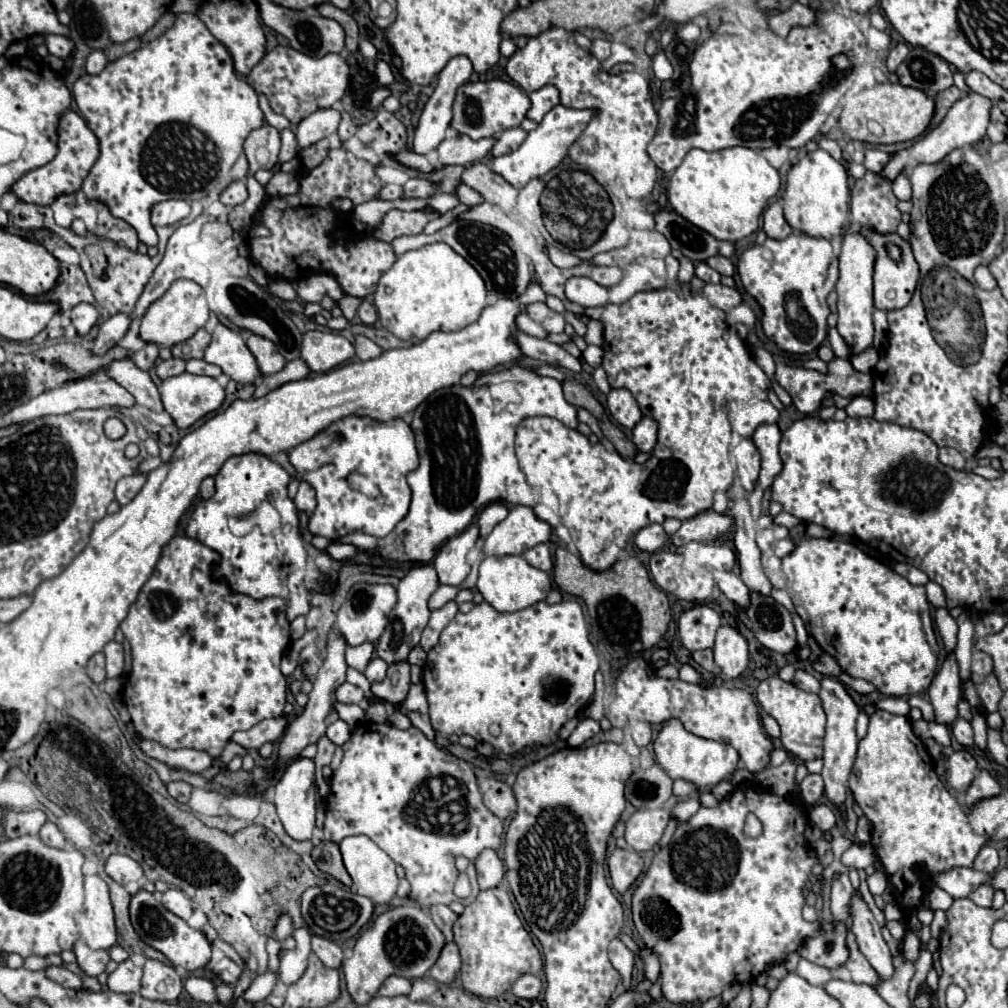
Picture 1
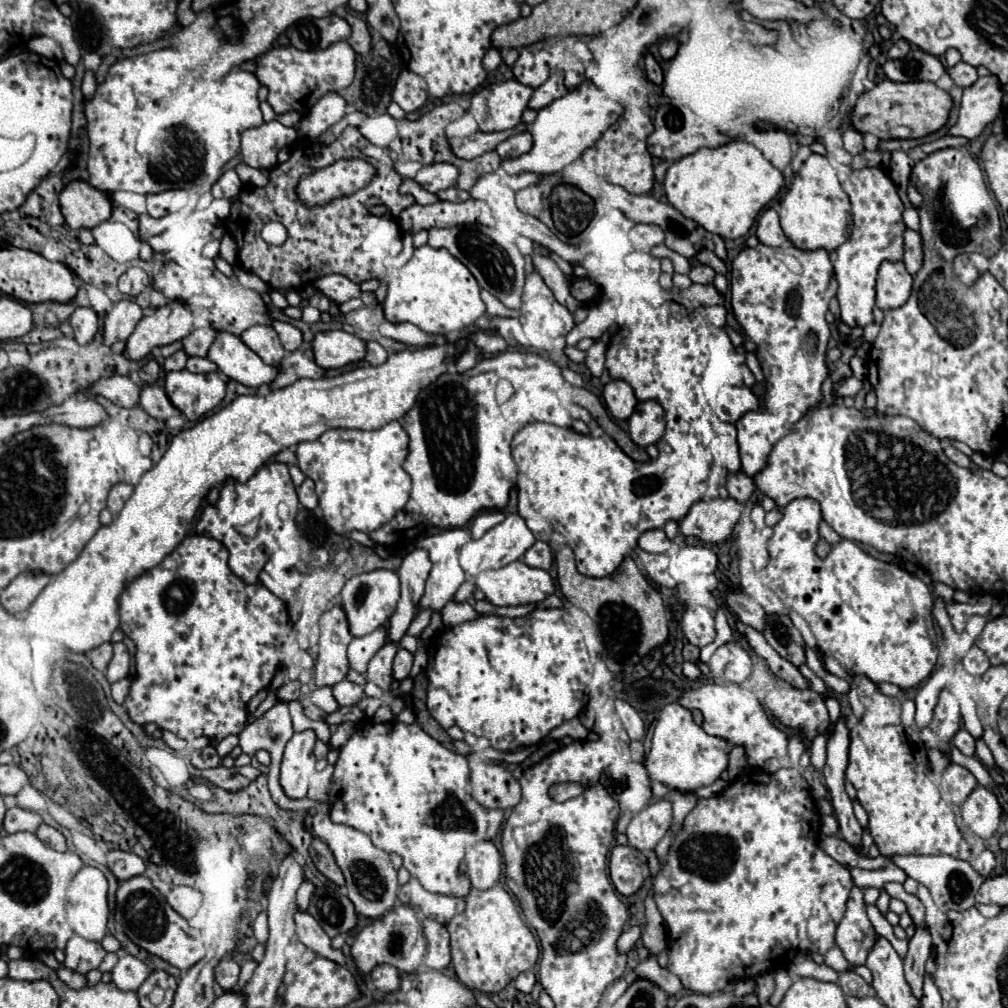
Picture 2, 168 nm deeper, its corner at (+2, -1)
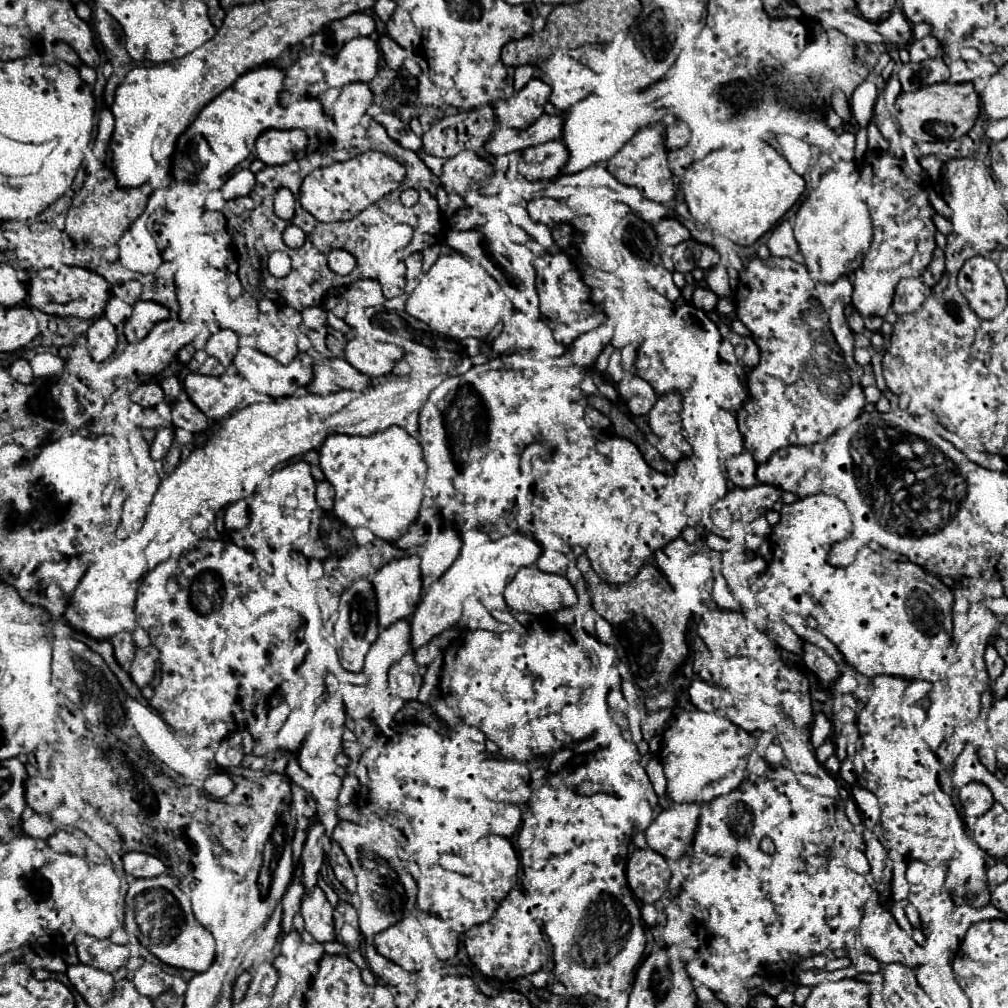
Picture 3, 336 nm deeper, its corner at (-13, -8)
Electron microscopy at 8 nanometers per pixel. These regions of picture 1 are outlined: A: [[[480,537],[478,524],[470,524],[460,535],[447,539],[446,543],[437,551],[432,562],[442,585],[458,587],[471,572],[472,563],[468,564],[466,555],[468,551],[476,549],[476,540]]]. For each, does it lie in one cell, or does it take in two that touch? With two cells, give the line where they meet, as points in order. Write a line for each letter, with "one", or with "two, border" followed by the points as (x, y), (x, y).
A: one

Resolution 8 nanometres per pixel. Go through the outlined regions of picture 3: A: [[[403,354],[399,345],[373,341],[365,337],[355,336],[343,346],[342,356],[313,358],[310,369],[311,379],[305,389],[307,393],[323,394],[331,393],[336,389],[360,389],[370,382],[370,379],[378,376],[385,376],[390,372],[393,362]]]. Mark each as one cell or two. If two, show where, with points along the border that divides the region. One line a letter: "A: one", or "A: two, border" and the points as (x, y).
A: two, border (342, 355), (354, 368), (370, 378)

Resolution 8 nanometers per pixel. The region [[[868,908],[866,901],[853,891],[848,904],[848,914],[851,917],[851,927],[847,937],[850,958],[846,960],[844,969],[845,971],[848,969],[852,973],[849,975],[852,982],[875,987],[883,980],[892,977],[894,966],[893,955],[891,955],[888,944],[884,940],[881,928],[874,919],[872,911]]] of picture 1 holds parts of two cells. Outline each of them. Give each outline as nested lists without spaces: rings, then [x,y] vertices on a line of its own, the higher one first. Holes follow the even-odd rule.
[[[853,891],[848,904],[848,914],[851,917],[849,932],[854,934],[862,955],[874,967],[880,979],[885,980],[894,973],[893,955],[884,940],[879,924],[868,908],[866,901]]]
[[[848,933],[847,944],[850,951],[850,958],[846,960],[844,966],[845,971],[848,969],[852,975],[849,975],[849,979],[854,983],[870,985],[875,987],[882,983],[878,973],[874,970],[874,967],[870,965],[870,962],[862,955],[858,944],[856,944],[854,934]]]

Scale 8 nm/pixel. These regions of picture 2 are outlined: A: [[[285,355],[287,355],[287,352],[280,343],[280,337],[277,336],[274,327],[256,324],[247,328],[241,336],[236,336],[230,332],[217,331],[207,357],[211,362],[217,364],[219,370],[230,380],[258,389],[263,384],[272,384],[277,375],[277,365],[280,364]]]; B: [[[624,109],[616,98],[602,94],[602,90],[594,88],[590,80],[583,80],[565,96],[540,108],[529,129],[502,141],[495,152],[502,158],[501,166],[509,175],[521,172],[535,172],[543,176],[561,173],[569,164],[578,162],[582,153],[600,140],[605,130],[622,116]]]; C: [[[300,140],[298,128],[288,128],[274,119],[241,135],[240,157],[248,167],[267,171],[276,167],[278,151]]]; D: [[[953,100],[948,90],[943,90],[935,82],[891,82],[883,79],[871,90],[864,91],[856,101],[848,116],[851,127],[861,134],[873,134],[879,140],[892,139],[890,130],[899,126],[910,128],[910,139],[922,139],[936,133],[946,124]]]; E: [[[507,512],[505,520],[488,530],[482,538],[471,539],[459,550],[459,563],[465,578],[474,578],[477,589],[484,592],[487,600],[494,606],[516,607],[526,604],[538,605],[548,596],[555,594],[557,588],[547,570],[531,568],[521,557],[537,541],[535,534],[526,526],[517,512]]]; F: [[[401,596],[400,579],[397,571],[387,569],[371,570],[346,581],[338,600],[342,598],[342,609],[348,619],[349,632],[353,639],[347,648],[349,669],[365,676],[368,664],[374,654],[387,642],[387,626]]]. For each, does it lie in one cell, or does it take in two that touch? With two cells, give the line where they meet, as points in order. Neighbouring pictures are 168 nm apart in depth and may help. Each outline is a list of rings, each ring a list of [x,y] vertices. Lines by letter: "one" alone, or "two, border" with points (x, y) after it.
A: two, border (240, 336), (263, 361), (276, 366)
B: two, border (529, 129), (532, 138), (531, 148), (519, 156), (503, 160)
C: one
D: one
E: two, border (520, 559), (515, 559), (496, 569), (486, 569), (475, 579)
F: two, border (386, 626), (382, 624), (365, 635), (353, 637)

